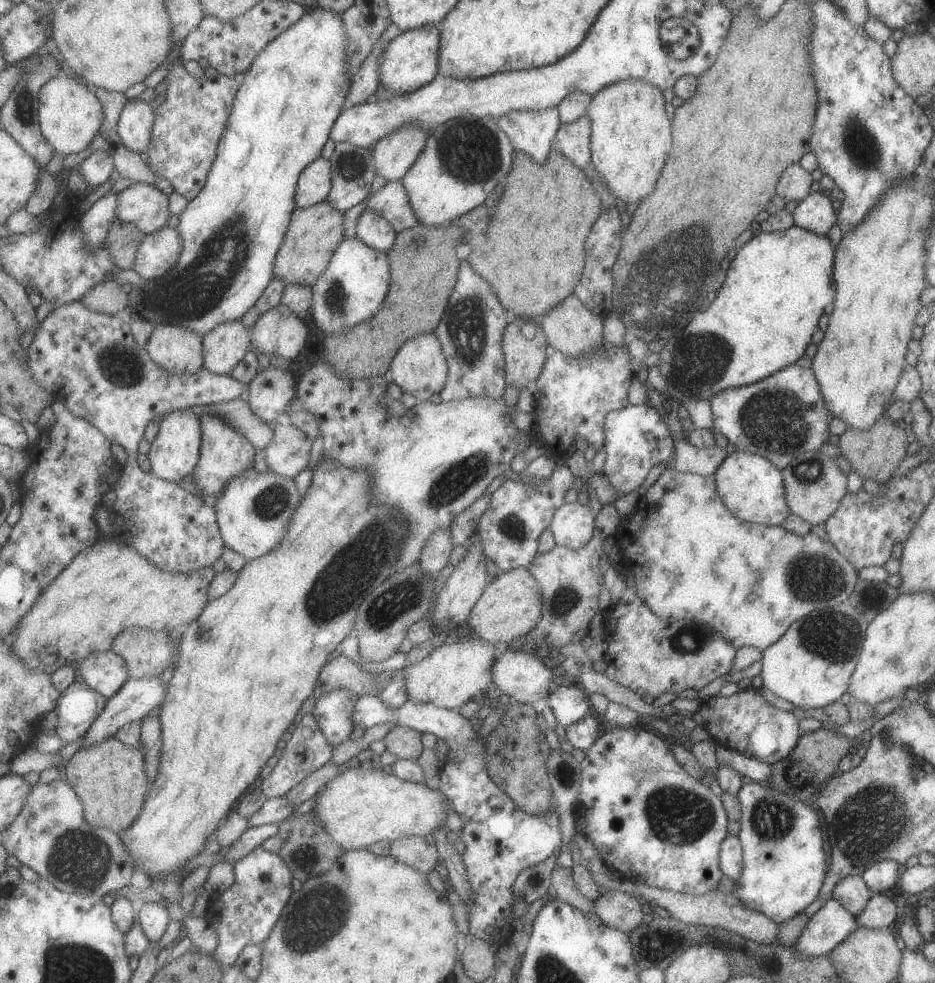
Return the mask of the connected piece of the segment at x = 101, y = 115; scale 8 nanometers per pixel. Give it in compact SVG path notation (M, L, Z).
M65 72L52 78L41 93L41 124L44 136L50 140L59 154L80 154L92 146L96 136L103 129L106 109L99 95L80 79L72 78Z

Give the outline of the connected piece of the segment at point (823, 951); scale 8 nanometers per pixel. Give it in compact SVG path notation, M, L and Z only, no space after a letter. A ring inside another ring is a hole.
M828 899L810 917L808 926L794 944L794 950L804 954L804 958L830 955L838 943L844 942L848 934L852 934L859 927L853 914L836 900Z

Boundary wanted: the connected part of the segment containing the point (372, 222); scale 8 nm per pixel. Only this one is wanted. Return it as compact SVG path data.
M368 208L358 224L359 238L368 243L368 246L384 252L392 251L398 242L398 229L376 208Z

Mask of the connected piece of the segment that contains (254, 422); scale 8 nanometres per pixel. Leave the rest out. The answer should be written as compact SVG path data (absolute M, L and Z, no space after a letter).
M247 397L223 402L222 404L197 406L193 410L196 410L200 417L208 414L208 412L210 414L220 414L232 426L236 426L244 436L248 436L257 449L270 448L274 438L276 438L276 427L270 422L262 420L254 412L254 408L252 408L252 404L250 404Z

